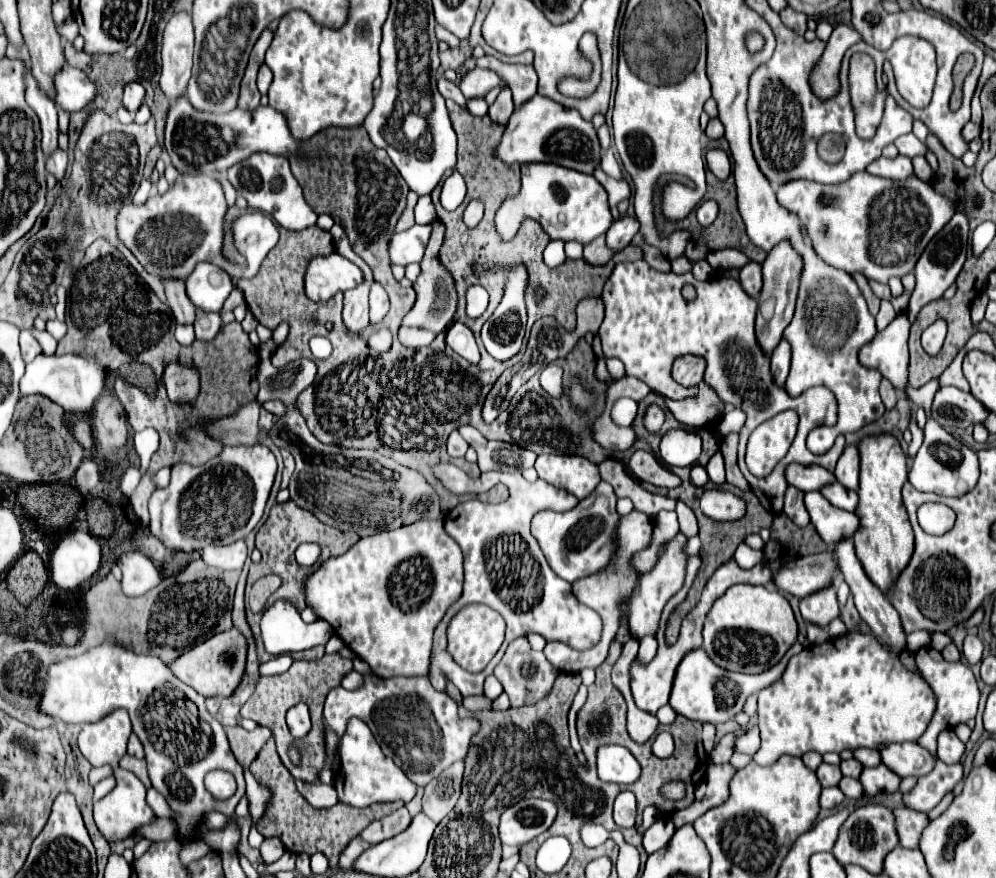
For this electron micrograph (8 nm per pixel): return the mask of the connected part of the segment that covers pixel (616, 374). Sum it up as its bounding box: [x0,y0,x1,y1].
[606,358,626,380]

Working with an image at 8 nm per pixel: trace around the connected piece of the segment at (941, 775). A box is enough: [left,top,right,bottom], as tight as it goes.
[904,762,964,812]

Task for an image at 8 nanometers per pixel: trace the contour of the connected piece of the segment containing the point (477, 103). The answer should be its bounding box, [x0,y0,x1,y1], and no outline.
[466,98,488,116]

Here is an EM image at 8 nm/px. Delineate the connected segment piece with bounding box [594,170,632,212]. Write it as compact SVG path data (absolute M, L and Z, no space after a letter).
M596 170L594 178L598 178L598 182L606 188L608 192L608 200L610 200L610 208L614 212L614 208L622 202L622 200L628 200L632 196L632 190L630 190L630 184L626 180L614 180L610 178L608 174L604 174L602 170Z

